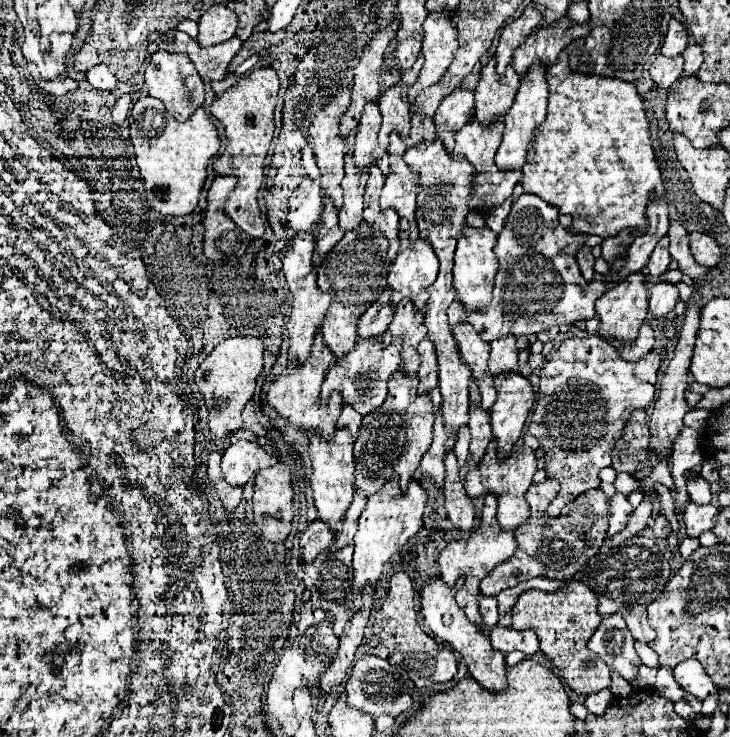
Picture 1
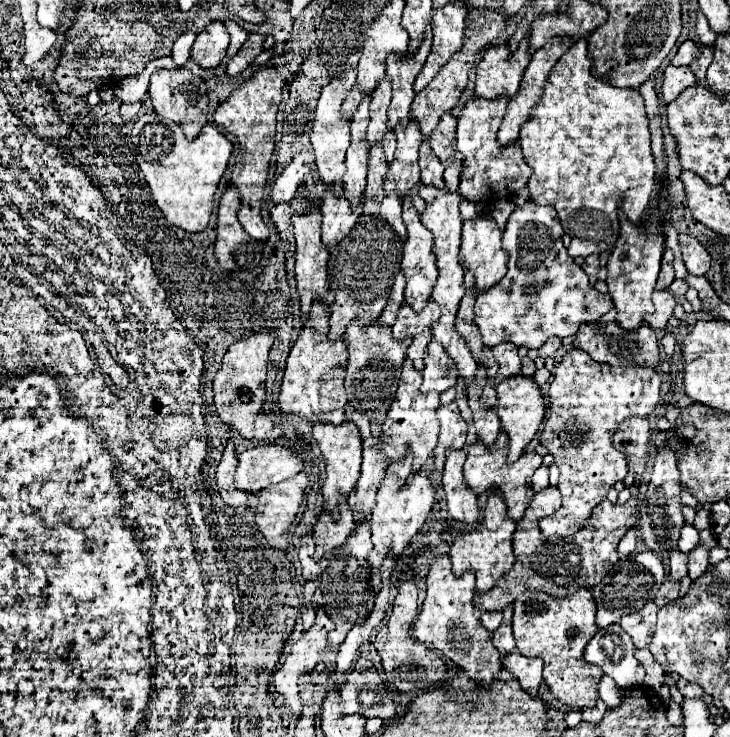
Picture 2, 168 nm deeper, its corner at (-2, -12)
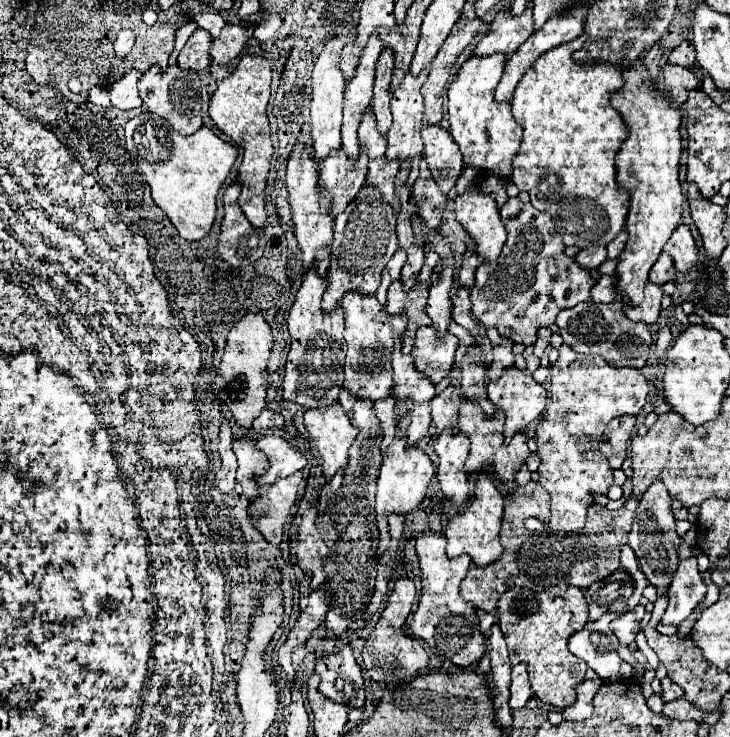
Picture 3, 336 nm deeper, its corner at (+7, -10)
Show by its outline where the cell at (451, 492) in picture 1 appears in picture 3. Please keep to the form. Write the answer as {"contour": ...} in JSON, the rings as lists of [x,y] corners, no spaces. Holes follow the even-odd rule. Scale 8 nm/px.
{"contour":[[[443,430],[443,434],[437,436],[435,440],[435,452],[439,456],[439,466],[437,466],[437,480],[441,484],[441,490],[445,494],[445,498],[455,504],[455,506],[463,506],[469,500],[469,482],[467,482],[467,472],[465,472],[465,460],[469,454],[469,440],[465,434],[457,432],[453,434],[451,430]]]}

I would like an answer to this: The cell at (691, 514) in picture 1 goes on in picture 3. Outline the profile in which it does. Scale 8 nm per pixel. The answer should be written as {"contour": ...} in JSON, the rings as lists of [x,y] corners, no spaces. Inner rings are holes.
{"contour":[[[691,556],[687,560],[681,560],[677,572],[673,574],[673,582],[669,586],[669,606],[661,622],[679,626],[703,600],[705,592],[707,588],[697,568],[697,558]]]}

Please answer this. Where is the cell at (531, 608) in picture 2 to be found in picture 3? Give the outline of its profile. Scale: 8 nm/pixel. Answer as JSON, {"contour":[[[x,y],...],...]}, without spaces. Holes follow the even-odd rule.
{"contour":[[[569,586],[563,598],[553,598],[527,588],[511,588],[503,598],[499,598],[497,610],[499,626],[509,646],[511,664],[525,662],[529,666],[533,694],[555,708],[573,706],[577,700],[575,686],[585,680],[587,664],[569,652],[567,640],[587,624],[587,602],[583,590]]]}

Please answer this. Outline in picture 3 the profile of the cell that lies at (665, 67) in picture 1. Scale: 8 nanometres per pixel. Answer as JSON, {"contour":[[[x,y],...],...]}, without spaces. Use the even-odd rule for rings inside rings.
{"contour":[[[665,64],[663,66],[663,80],[665,80],[667,96],[677,104],[687,100],[689,90],[701,86],[701,80],[689,68],[675,66],[675,64]]]}

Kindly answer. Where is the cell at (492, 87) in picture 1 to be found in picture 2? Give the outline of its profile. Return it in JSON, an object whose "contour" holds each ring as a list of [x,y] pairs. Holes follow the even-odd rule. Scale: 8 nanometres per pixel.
{"contour":[[[528,36],[514,52],[508,48],[508,42],[490,46],[476,68],[476,96],[494,100],[506,94],[514,98],[528,62]]]}

